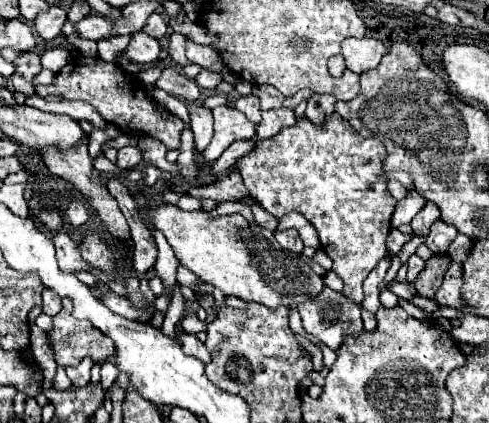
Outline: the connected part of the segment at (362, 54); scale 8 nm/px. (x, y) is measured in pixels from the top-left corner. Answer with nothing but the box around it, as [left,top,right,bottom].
[341,38,387,74]

